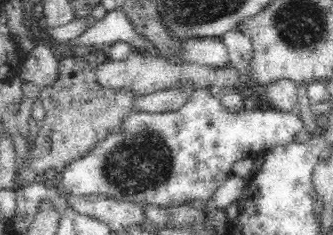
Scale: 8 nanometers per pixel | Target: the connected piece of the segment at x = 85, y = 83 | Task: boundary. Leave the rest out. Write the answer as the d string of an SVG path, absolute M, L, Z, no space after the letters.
M73 55L59 60L57 81L50 86L39 87L37 97L41 99L46 114L40 121L41 129L29 166L41 178L47 169L62 173L71 161L85 155L99 139L118 128L125 115L134 113L136 95L125 89L102 87L96 83L95 65L90 58Z

